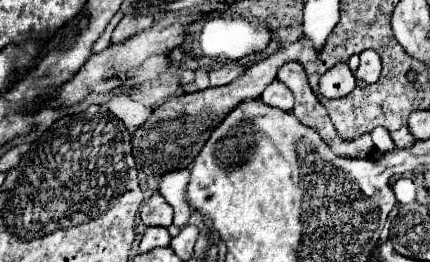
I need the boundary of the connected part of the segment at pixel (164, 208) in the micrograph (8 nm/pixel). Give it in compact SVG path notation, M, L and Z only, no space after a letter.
M155 192L147 202L141 206L141 220L145 226L171 226L173 222L173 208L165 202L165 198Z

